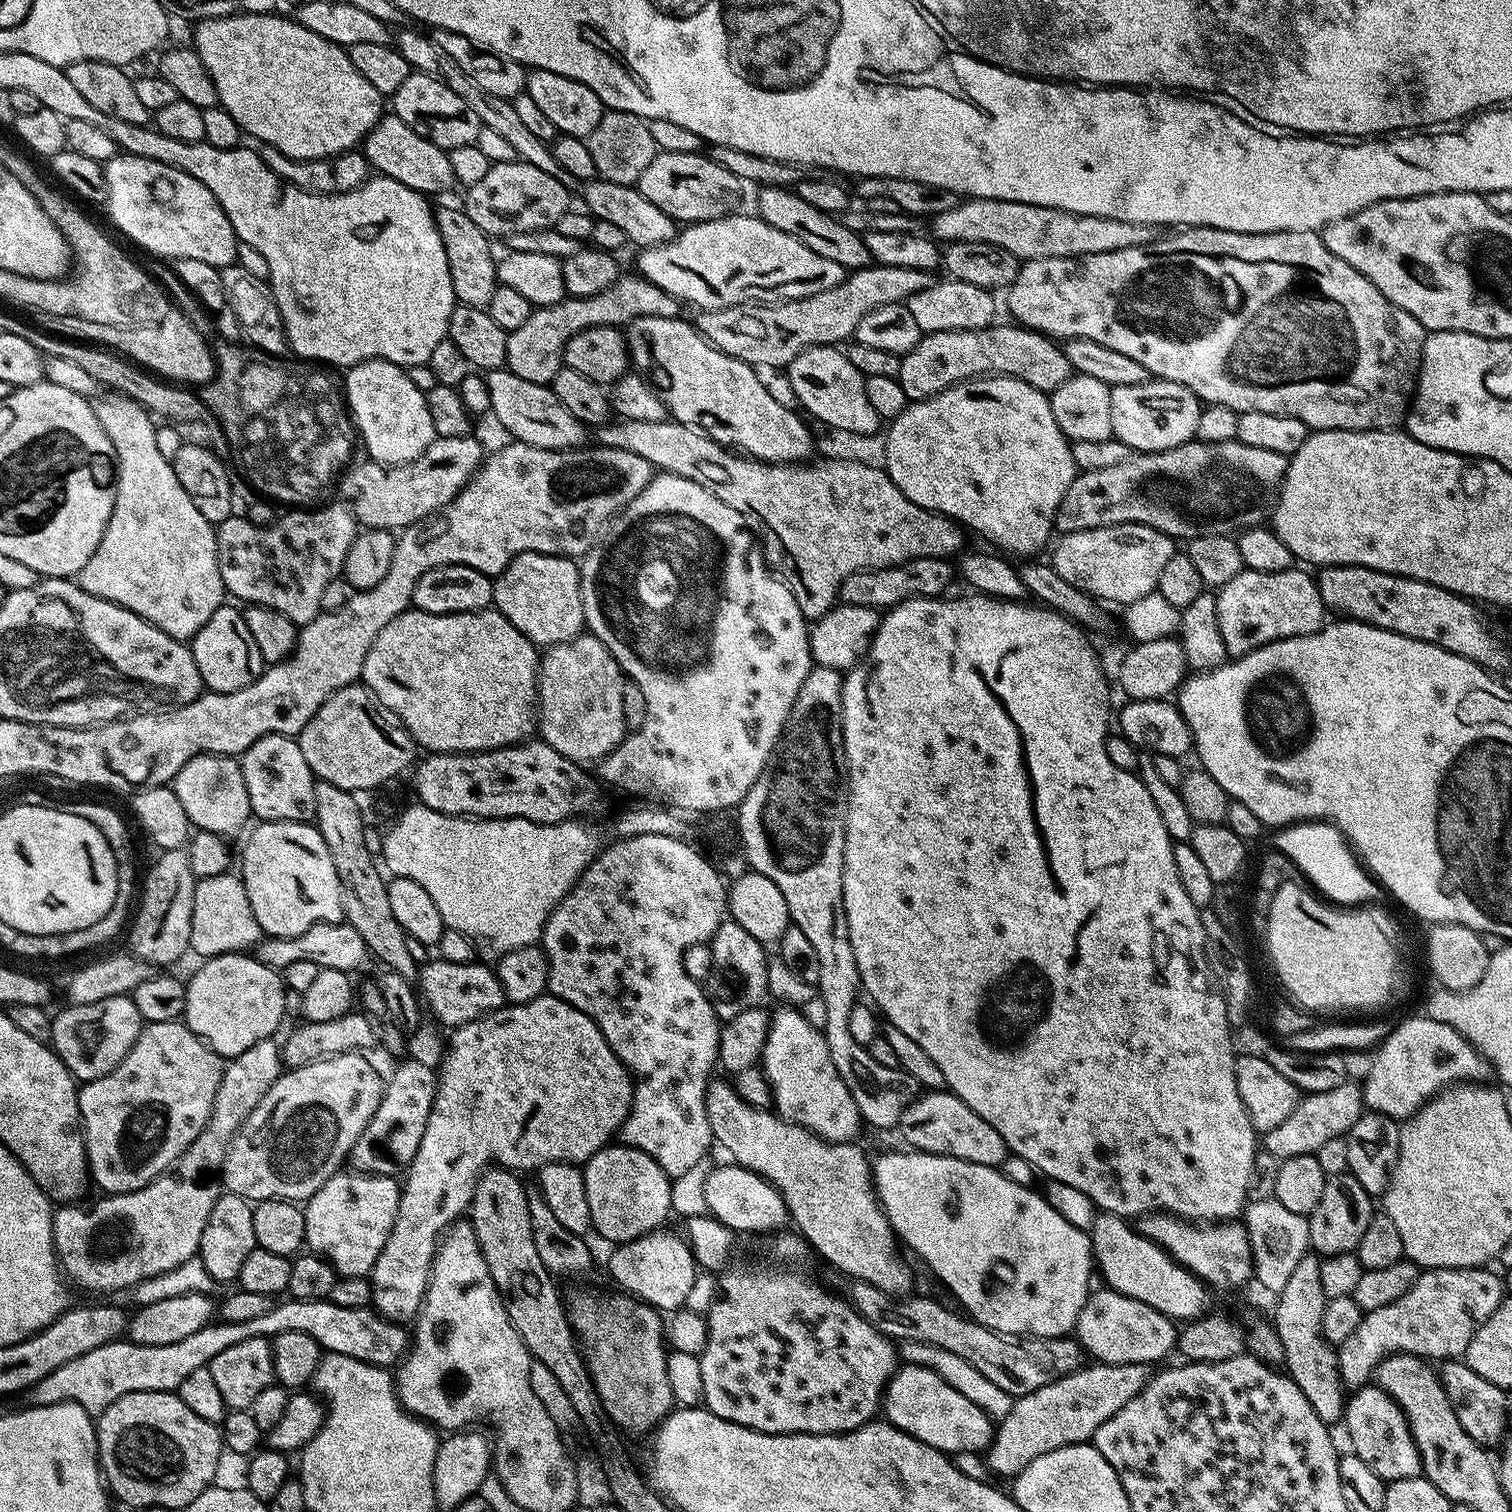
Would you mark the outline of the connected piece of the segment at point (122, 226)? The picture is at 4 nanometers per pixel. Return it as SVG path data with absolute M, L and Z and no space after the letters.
M118 154L104 164L106 178L106 209L110 224L121 231L122 237L130 238L140 248L145 248L153 257L167 258L175 262L182 258L198 258L198 262L206 262L221 270L236 260L236 232L230 226L230 218L222 210L218 198L210 194L198 178L178 170L174 166L166 166L162 162L154 162L150 158L138 158L127 154Z

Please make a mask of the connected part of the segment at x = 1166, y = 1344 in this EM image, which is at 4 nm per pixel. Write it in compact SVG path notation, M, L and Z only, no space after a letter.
M1100 1286L1097 1292L1095 1289L1089 1295L1088 1301L1082 1306L1076 1319L1074 1336L1093 1361L1101 1364L1152 1366L1155 1365L1155 1360L1173 1355L1177 1331L1173 1320L1154 1310L1154 1306L1146 1306L1146 1302L1138 1302L1138 1298L1130 1298L1110 1287Z

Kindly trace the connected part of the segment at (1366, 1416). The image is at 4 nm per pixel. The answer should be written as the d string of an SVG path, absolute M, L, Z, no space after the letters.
M1360 1386L1353 1392L1356 1393L1347 1397L1342 1424L1348 1427L1348 1440L1352 1443L1351 1451L1355 1456L1362 1458L1362 1462L1366 1462L1366 1466L1370 1466L1370 1470L1374 1470L1374 1474L1378 1474L1385 1482L1421 1475L1418 1446L1410 1434L1404 1411L1396 1405L1394 1398L1375 1386Z

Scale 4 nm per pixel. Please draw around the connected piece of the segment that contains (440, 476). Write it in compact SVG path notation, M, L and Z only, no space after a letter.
M472 434L458 438L441 436L433 440L432 445L409 464L378 464L371 458L365 459L365 464L360 464L357 468L349 467L343 473L339 481L340 488L344 491L343 499L364 528L408 528L414 522L446 507L467 486L469 478L477 469L477 465L472 464L472 459L480 462L486 455L486 448L476 444L474 437Z

